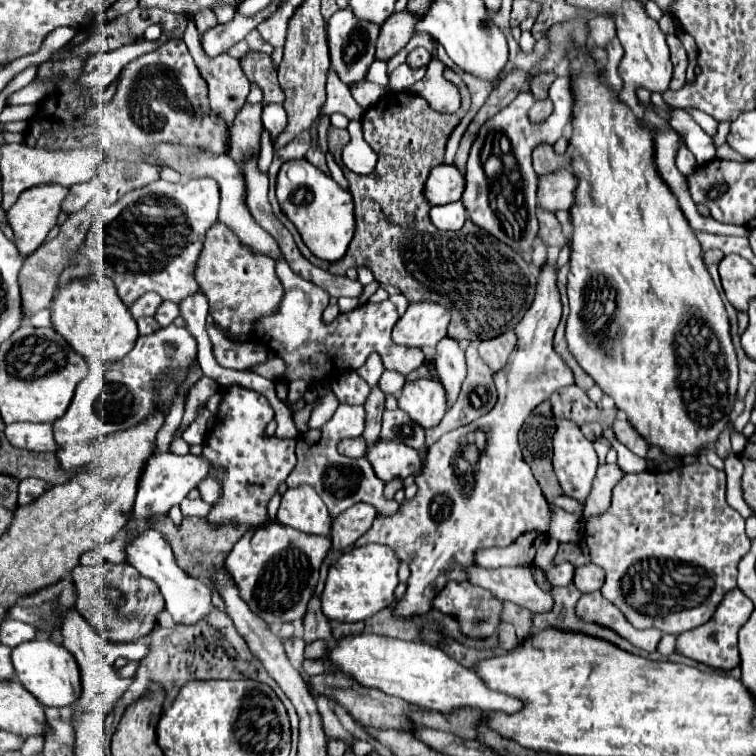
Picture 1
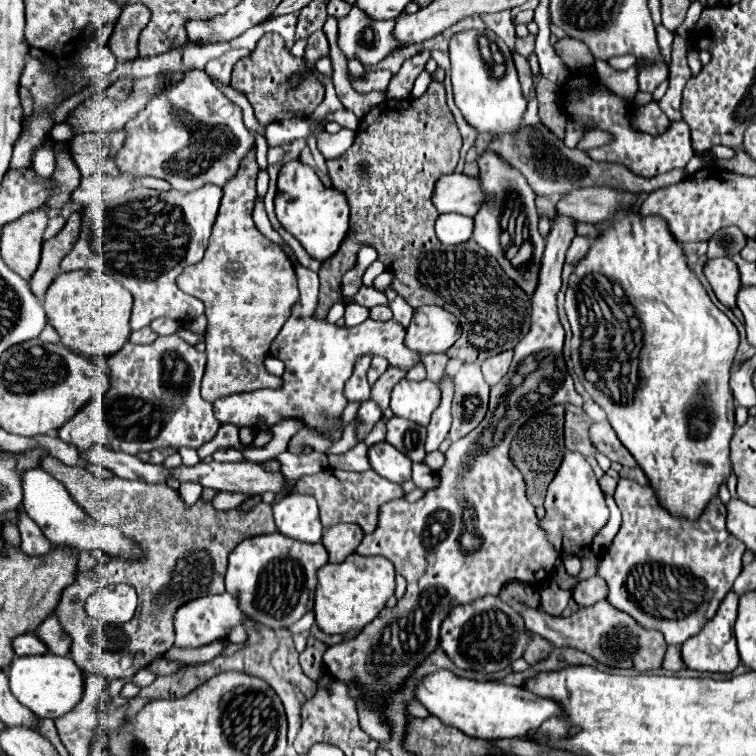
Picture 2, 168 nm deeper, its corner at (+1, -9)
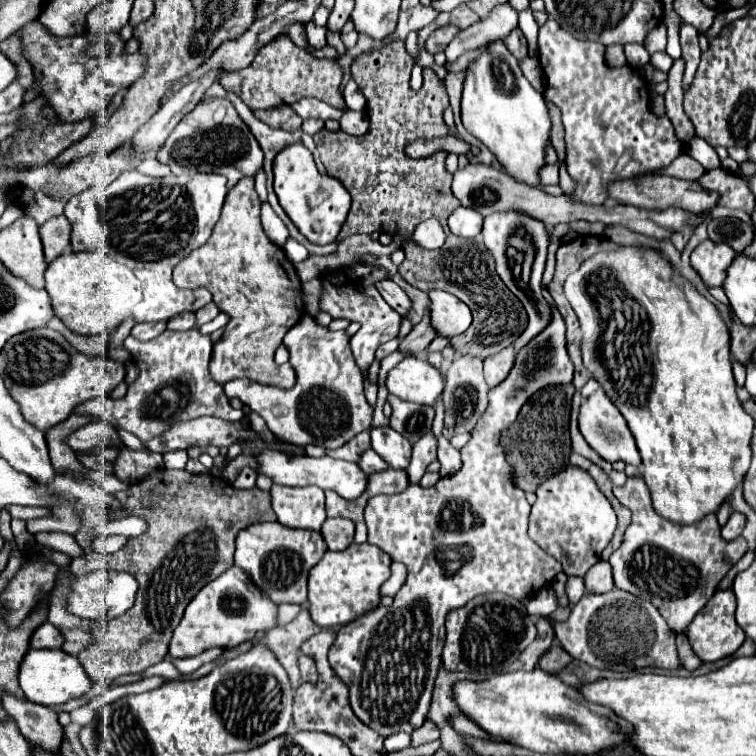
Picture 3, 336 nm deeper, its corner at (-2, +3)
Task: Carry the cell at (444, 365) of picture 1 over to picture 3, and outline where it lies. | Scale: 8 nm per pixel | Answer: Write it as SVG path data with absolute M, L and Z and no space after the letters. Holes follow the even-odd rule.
M434 432L424 434L424 436L414 444L412 460L410 460L410 466L406 468L408 478L412 480L412 484L418 484L418 480L420 480L422 474L426 472L426 466L436 460L436 450L438 450L438 446L436 446L436 436L434 436Z

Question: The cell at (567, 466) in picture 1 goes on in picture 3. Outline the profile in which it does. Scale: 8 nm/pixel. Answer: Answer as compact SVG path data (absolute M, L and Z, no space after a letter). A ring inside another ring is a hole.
M566 466L560 474L542 482L536 490L536 496L538 496L538 500L532 506L528 536L540 548L544 548L548 554L554 556L564 566L566 574L584 576L588 572L588 568L600 560L600 552L612 540L612 534L616 530L616 512L614 512L610 500L600 492L596 480L588 474L588 470L584 470L580 466Z

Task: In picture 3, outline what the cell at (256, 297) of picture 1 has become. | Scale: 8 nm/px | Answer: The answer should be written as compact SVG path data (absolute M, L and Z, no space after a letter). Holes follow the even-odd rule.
M250 176L242 178L236 188L228 190L220 220L216 222L216 228L210 236L210 240L196 248L188 258L184 258L176 268L172 276L174 284L180 288L206 288L214 296L214 304L220 312L228 314L230 320L224 326L224 334L220 340L214 342L212 360L210 360L210 374L218 384L226 384L234 378L250 378L258 384L268 386L280 386L280 388L292 388L296 382L294 368L292 366L278 366L274 362L274 352L282 344L284 332L304 314L302 306L301 281L292 266L292 262L286 258L284 250L276 246L264 232L260 224L260 198L254 190L254 180Z

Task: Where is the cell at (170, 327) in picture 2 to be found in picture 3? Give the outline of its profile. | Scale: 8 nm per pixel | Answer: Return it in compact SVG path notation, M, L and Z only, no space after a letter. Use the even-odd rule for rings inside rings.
M180 314L180 316L174 316L168 320L168 328L170 330L188 330L194 326L194 314Z

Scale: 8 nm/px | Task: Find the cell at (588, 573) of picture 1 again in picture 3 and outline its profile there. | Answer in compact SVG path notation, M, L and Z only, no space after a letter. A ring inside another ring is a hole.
M606 560L596 562L596 564L584 574L584 584L586 584L586 592L590 592L590 594L610 592L610 590L614 588L610 564L608 564Z

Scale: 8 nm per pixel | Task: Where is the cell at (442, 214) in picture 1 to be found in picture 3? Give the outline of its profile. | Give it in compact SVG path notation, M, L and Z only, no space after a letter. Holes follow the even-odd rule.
M458 206L450 216L448 216L448 226L456 236L462 238L474 238L482 230L482 220L480 214L472 208Z

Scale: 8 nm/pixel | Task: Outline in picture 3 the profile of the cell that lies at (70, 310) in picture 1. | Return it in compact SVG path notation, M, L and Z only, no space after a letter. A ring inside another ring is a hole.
M64 252L46 268L46 292L50 294L54 314L76 334L96 336L102 332L114 332L140 302L140 280L130 268L124 268L116 260L104 256L102 252Z

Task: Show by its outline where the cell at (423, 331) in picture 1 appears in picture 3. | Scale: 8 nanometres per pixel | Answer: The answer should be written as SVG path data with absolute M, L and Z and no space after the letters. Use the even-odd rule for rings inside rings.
M432 290L428 292L428 296L430 296L430 322L432 328L438 332L438 336L452 338L456 334L462 334L470 326L472 312L456 296L444 290Z

